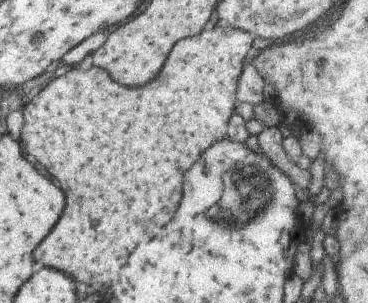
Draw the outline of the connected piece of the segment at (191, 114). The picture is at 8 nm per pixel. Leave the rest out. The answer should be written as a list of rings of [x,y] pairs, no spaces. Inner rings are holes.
[[[226,22],[220,26],[214,26],[214,28],[206,28],[202,30],[198,36],[194,38],[182,38],[178,40],[178,44],[174,44],[174,48],[168,52],[158,76],[154,80],[150,80],[148,84],[144,84],[142,88],[126,88],[126,86],[120,86],[120,84],[114,84],[114,80],[110,80],[110,76],[106,72],[102,72],[100,68],[90,68],[90,70],[78,70],[78,68],[70,68],[63,75],[54,78],[50,84],[46,84],[46,88],[42,88],[36,96],[34,92],[25,99],[23,106],[23,115],[21,116],[22,124],[20,129],[20,140],[24,144],[24,150],[30,158],[34,158],[42,168],[46,168],[48,176],[52,180],[58,180],[58,186],[62,188],[62,194],[66,196],[66,204],[64,204],[64,214],[58,218],[58,222],[54,224],[54,228],[48,232],[48,236],[34,248],[32,252],[32,258],[36,262],[40,262],[42,266],[50,266],[50,268],[58,268],[66,274],[70,274],[76,282],[82,282],[82,284],[102,284],[102,286],[108,286],[112,276],[116,276],[118,272],[110,272],[110,264],[96,264],[100,254],[104,254],[104,258],[108,256],[114,256],[116,254],[116,244],[120,240],[120,236],[126,242],[124,250],[130,252],[134,244],[130,244],[130,220],[136,216],[140,216],[140,210],[146,210],[148,218],[150,218],[150,228],[154,226],[162,226],[166,224],[172,214],[176,212],[176,206],[178,206],[178,200],[180,200],[180,182],[182,182],[182,172],[192,166],[196,162],[196,158],[214,142],[218,142],[225,138],[227,132],[226,126],[228,126],[228,118],[232,116],[234,102],[236,102],[236,80],[238,80],[238,74],[240,74],[240,66],[242,66],[242,60],[246,56],[246,50],[252,46],[252,36],[242,32],[242,30],[236,30],[236,28],[230,28]]]

